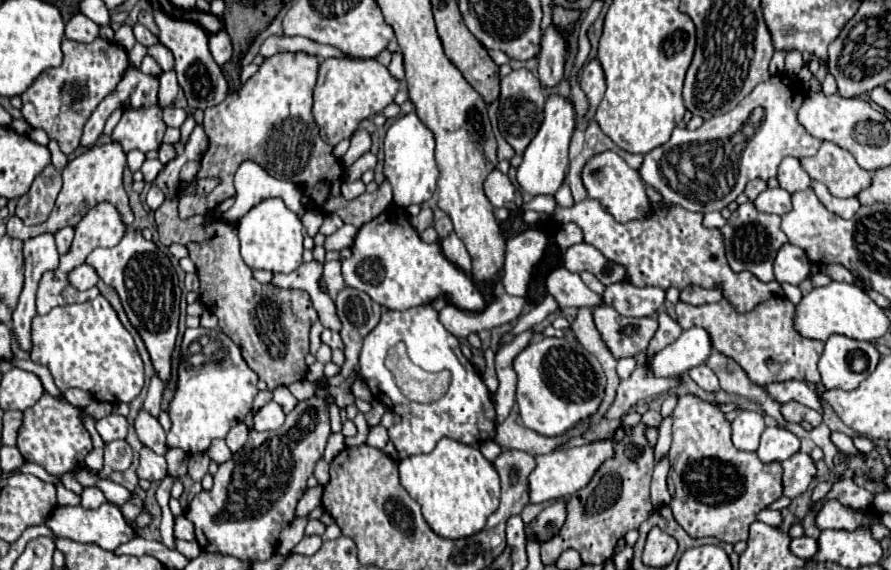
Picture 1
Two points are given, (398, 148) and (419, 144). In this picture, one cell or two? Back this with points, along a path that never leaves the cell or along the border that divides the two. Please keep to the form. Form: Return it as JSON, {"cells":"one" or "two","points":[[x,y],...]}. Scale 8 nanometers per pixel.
{"cells":"one","points":[[408,150]]}

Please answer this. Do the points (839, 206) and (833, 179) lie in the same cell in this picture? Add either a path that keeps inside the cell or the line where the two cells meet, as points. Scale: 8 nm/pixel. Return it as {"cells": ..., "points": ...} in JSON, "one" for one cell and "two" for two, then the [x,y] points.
{"cells":"two","points":[[811,180],[823,183],[828,188],[828,191],[830,191],[830,193],[834,195],[834,197],[839,197],[842,199],[857,197]]}

